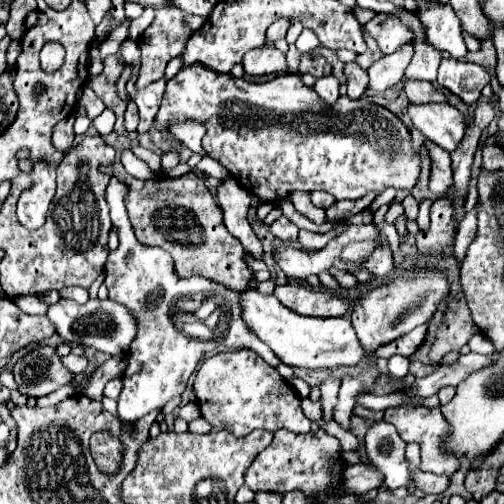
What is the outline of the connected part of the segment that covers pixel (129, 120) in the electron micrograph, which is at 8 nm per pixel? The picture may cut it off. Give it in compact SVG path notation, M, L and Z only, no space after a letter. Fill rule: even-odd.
M129 100L129 108L125 112L125 128L129 132L133 132L137 128L137 122L139 122L139 114L137 114L137 104L133 100Z

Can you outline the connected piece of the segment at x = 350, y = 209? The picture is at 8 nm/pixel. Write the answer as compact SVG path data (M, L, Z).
M371 192L369 196L363 196L361 200L339 200L339 202L335 202L331 208L327 208L327 220L337 220L337 218L347 220L347 218L355 216L357 212L365 210L377 196L379 196L379 194Z

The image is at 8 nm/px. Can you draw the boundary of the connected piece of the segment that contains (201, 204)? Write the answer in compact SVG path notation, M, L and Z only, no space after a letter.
M121 162L113 164L113 176L129 186L125 204L137 240L141 244L159 246L169 252L173 256L177 276L201 276L233 290L245 290L249 286L253 278L253 272L247 266L249 254L241 242L225 228L223 210L199 176L191 172L181 178L141 182L129 176Z

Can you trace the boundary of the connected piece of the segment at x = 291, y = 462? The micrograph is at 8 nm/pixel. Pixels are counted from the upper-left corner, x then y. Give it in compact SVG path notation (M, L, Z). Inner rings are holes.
M277 430L269 448L265 448L253 464L245 472L245 484L253 490L265 492L289 492L303 490L307 496L321 494L325 490L333 490L341 478L341 446L339 440L325 434L323 430L311 434L295 434L289 430Z

